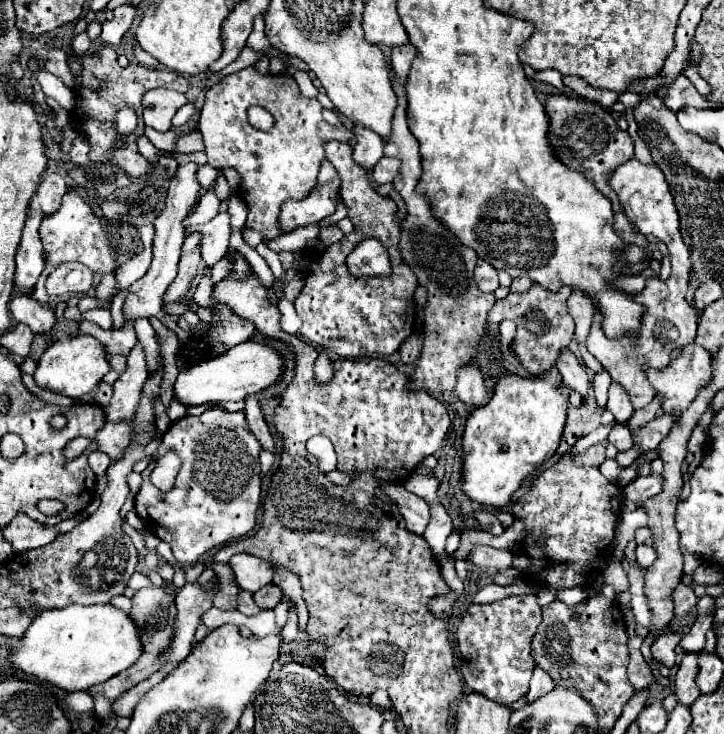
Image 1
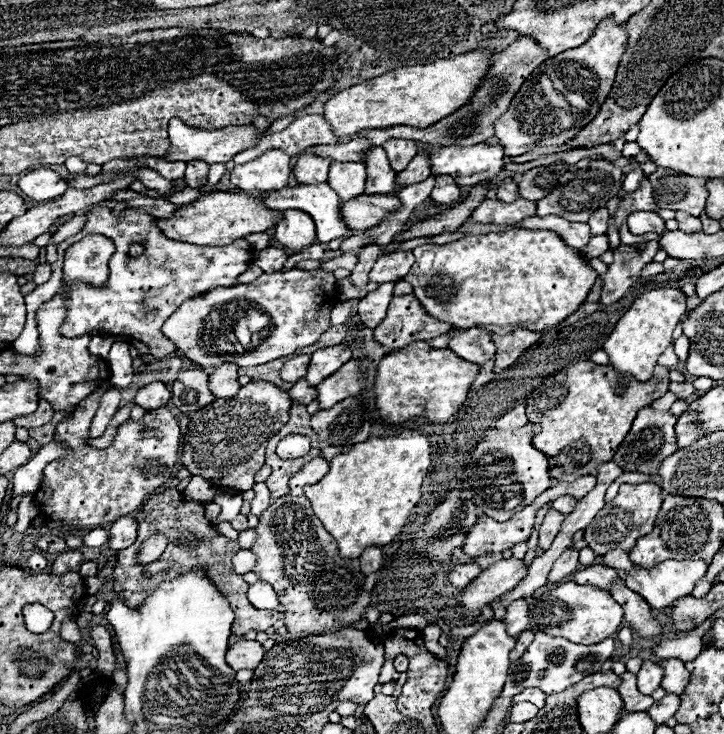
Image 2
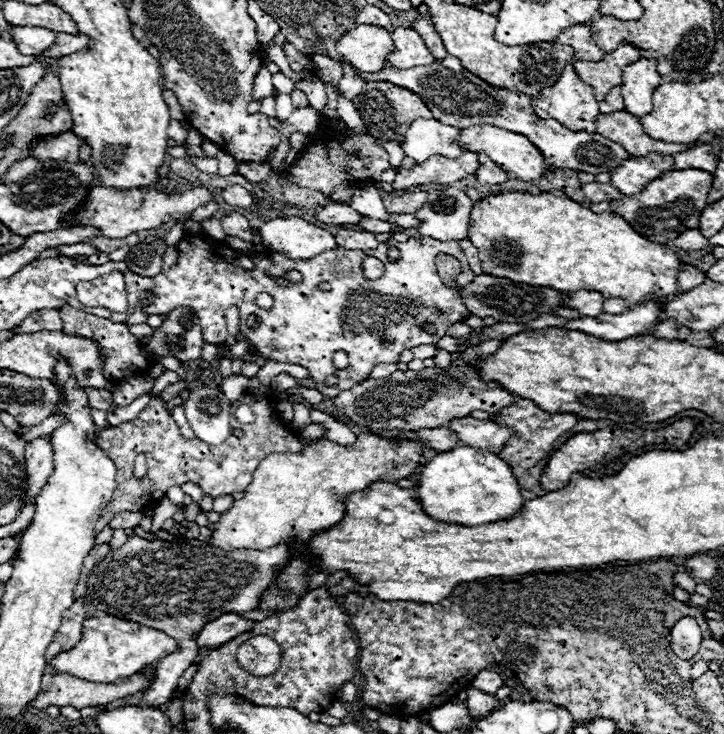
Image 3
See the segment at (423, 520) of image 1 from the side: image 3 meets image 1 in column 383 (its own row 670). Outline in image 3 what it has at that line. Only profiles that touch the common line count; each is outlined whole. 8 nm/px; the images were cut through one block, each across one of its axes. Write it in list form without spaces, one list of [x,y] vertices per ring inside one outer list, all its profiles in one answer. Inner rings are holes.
[[[482,670],[478,672],[478,676],[474,676],[472,680],[472,688],[484,692],[484,694],[496,694],[496,690],[502,686],[502,678],[496,672],[490,670]]]

